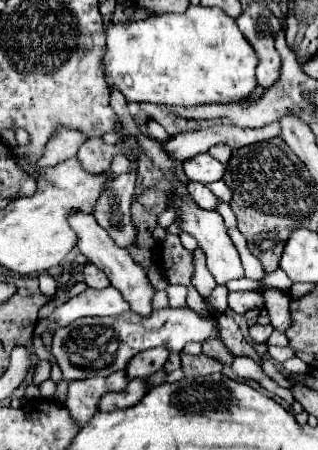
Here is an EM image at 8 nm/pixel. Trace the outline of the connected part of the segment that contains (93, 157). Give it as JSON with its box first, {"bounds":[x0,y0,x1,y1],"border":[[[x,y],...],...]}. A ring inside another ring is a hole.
{"bounds":[78,139,138,175],"border":[[[86,139],[86,143],[82,143],[82,147],[78,149],[78,161],[82,165],[84,171],[92,173],[92,175],[100,175],[100,173],[108,173],[110,163],[114,159],[114,155],[138,155],[138,145],[134,139],[126,139],[126,143],[116,143],[116,145],[106,145],[102,139]]]}

